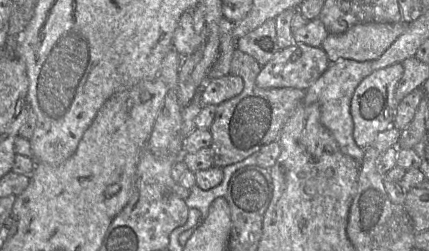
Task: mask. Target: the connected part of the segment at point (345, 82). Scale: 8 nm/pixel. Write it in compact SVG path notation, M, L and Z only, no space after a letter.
M379 58L376 60L366 61L366 62L358 62L350 59L342 59L342 60L338 60L336 62L330 63L327 70L320 76L320 78L310 88L306 90L306 96L303 100L304 105L311 105L313 103L317 103L319 105L320 111L321 111L320 120L323 126L326 127L334 136L335 140L339 145L340 150L344 154L351 156L359 164L361 164L363 160L365 150L360 148L356 144L353 137L354 123L350 112L351 100L352 100L354 91L357 88L357 86L360 84L360 82L364 78L369 76L371 74L370 71L373 68L375 68L372 62L376 62L377 60L379 60Z

